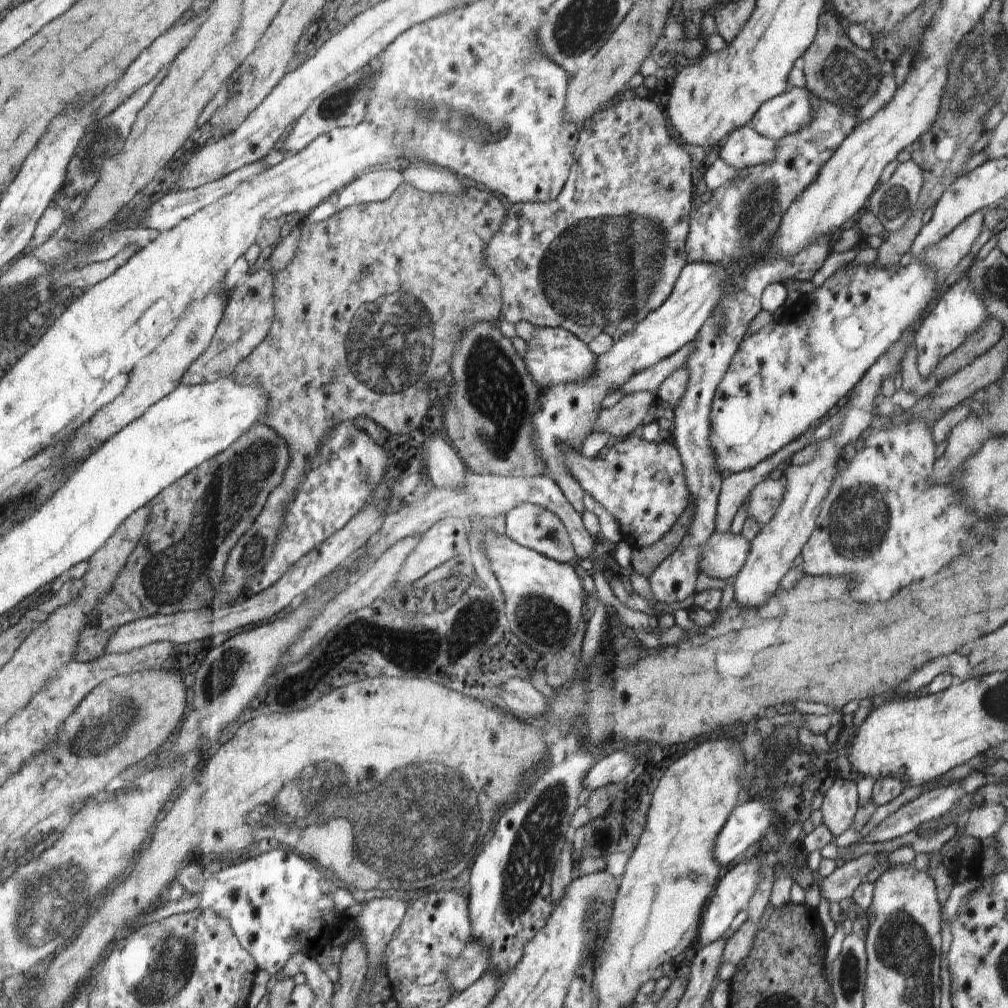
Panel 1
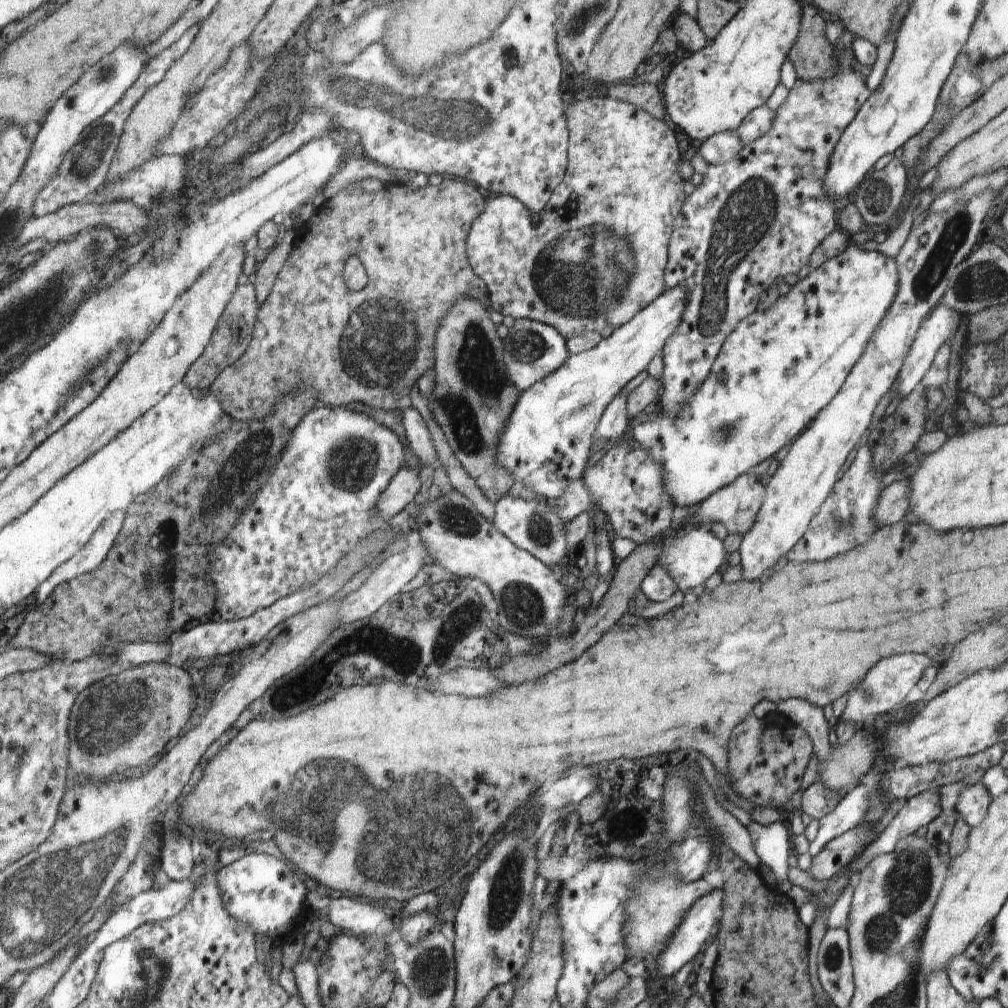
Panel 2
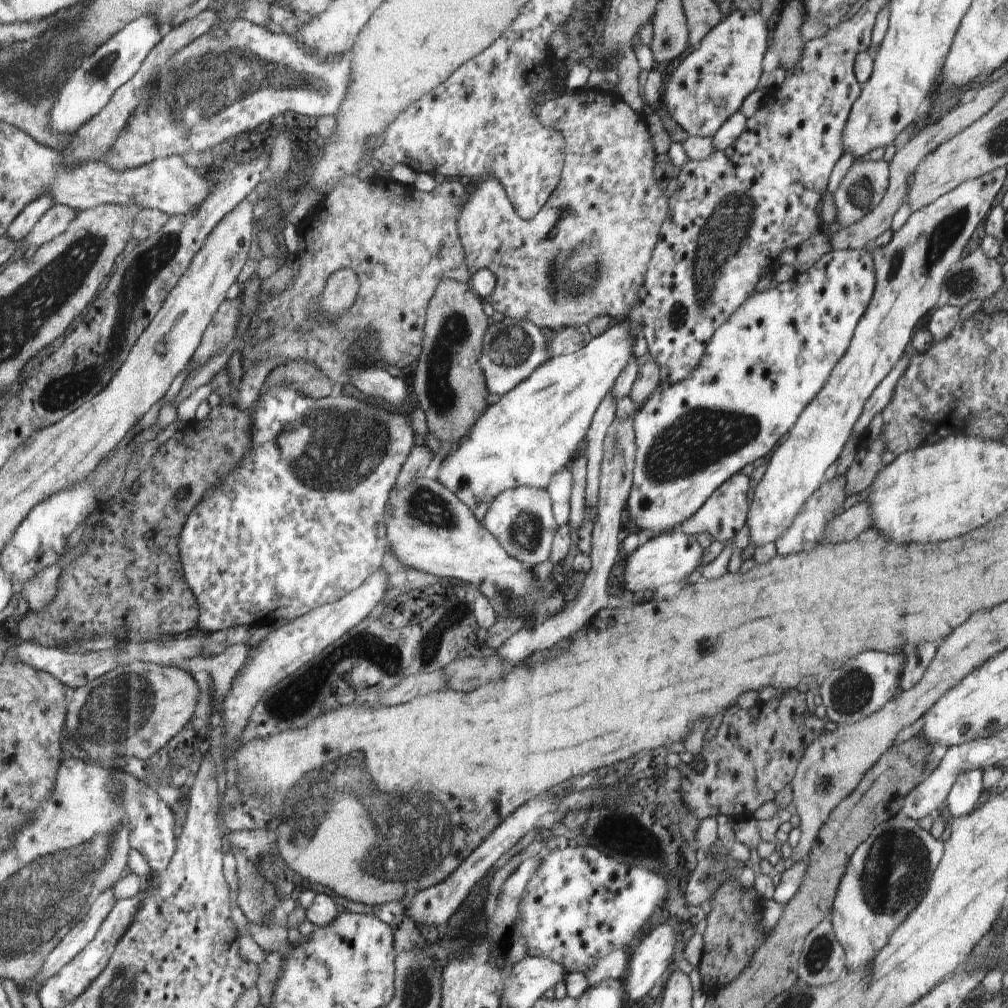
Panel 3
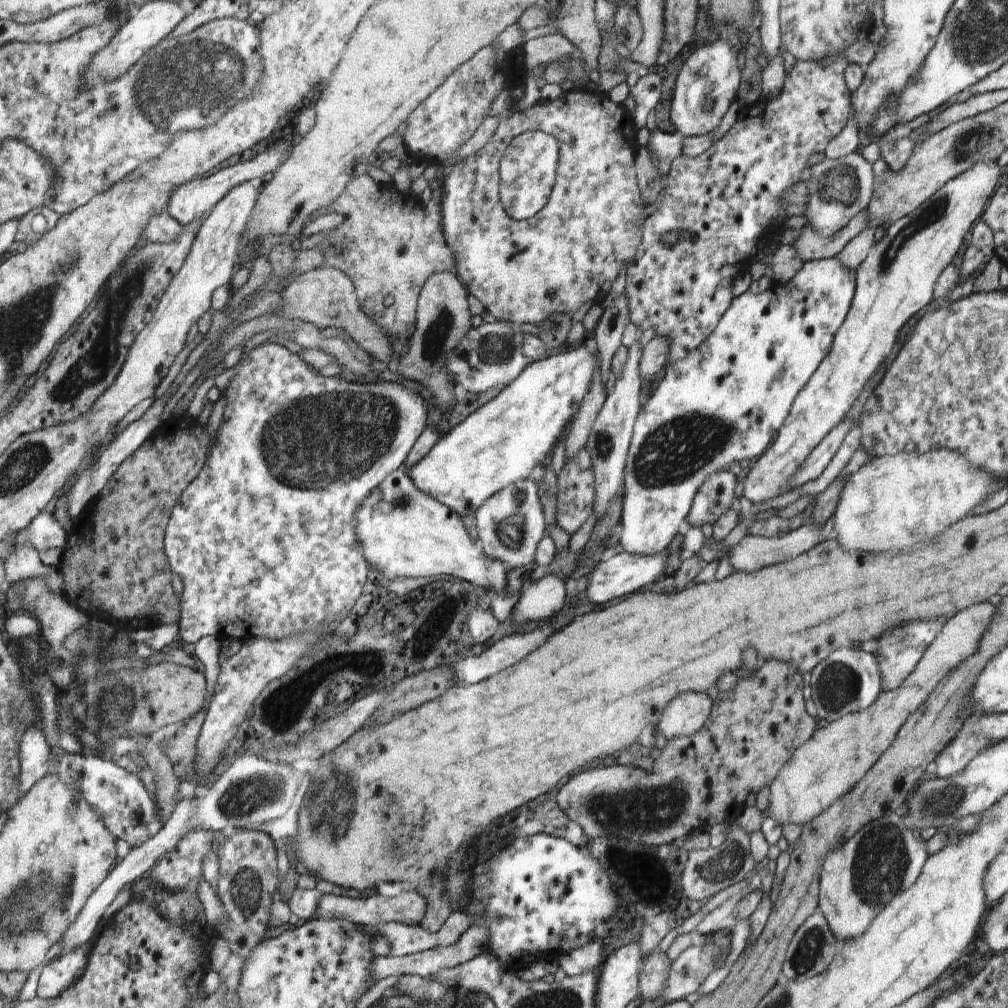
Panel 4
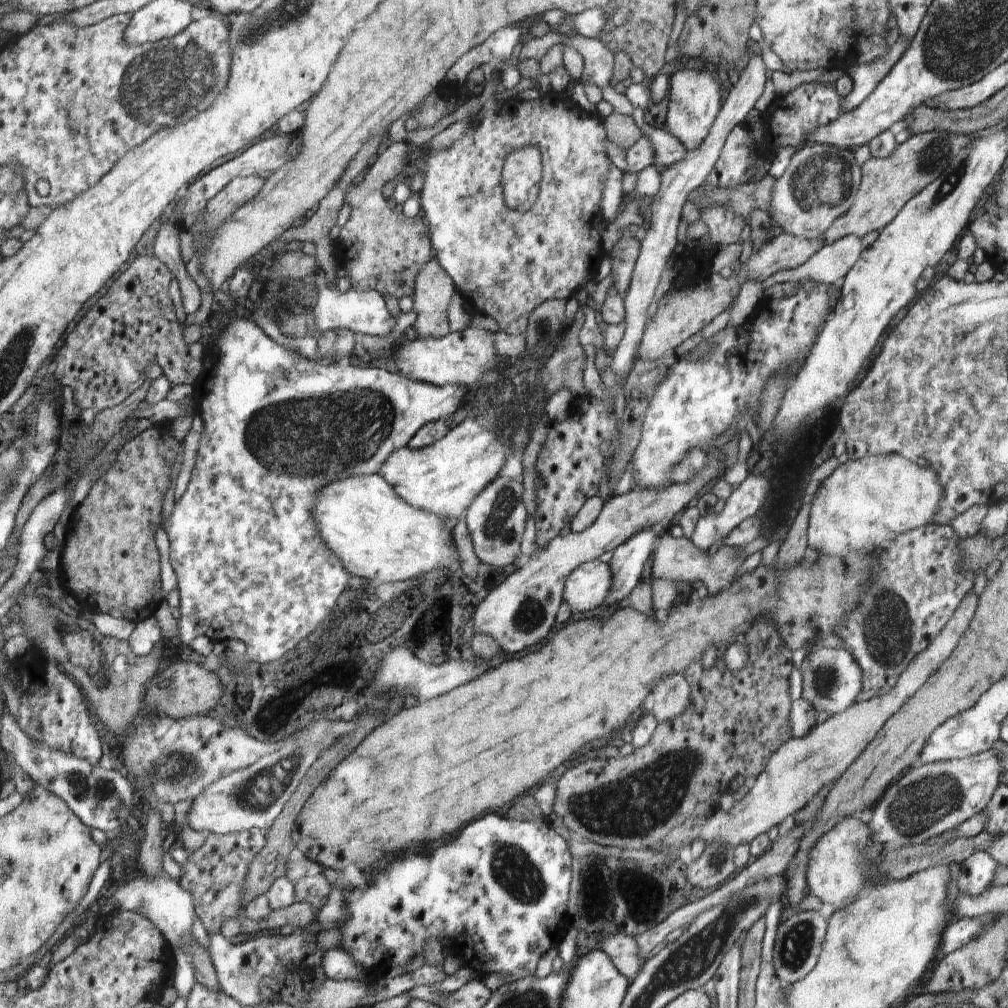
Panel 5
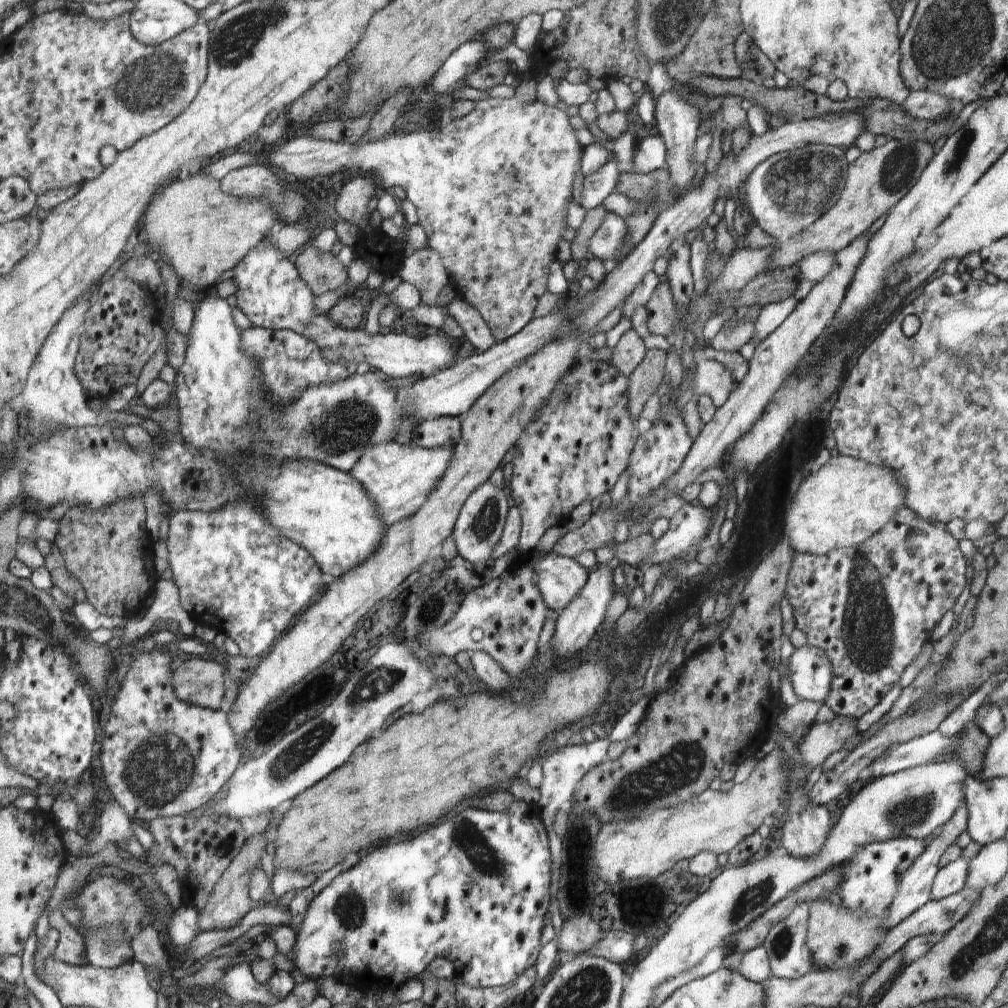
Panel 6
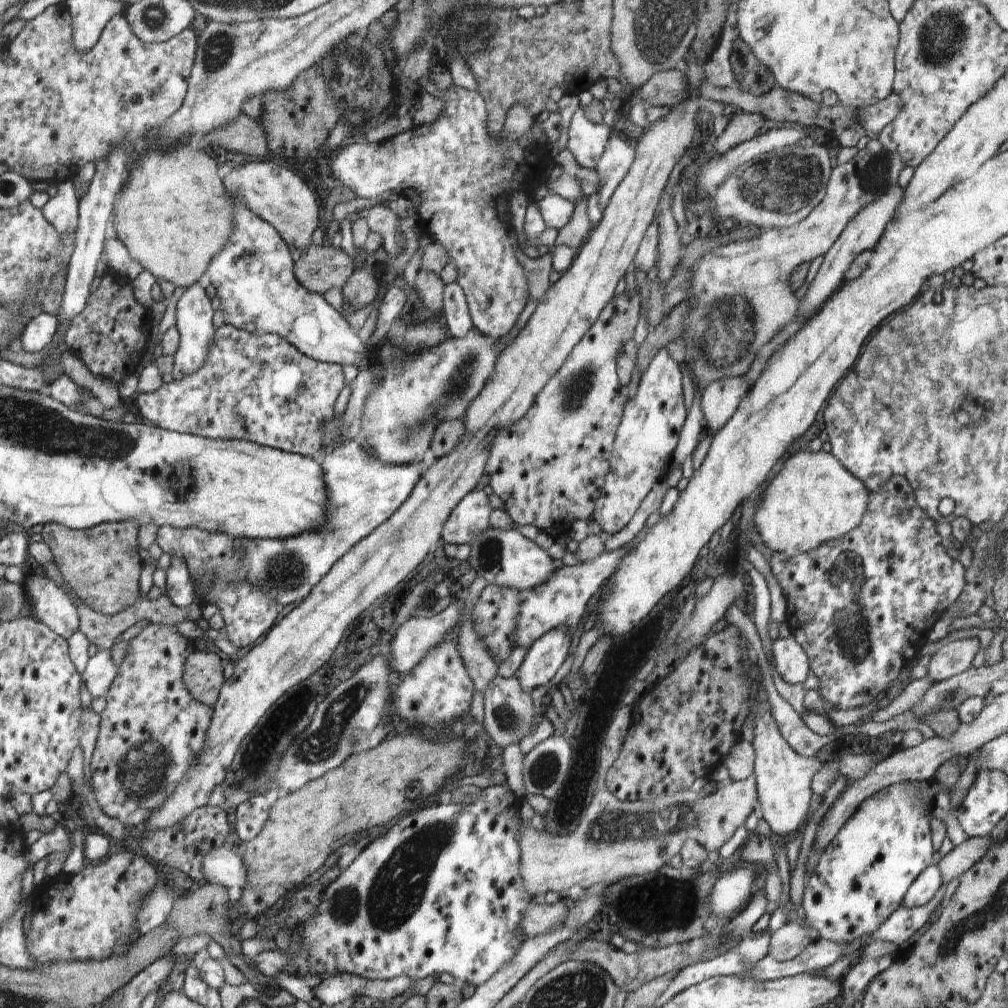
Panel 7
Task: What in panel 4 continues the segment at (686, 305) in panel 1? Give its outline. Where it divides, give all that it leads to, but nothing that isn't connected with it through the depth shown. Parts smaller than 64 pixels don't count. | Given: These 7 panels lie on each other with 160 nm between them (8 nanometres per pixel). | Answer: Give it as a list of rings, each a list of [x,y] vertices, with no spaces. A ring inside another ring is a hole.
[[[585,343],[574,349],[564,348],[543,360],[533,361],[496,398],[472,412],[453,430],[447,430],[431,452],[418,464],[414,464],[414,468],[408,468],[406,473],[422,492],[428,492],[462,517],[474,516],[502,488],[516,484],[518,480],[526,480],[536,464],[550,454],[550,450],[562,436],[564,426],[568,426],[572,416],[576,414],[576,402],[580,402],[588,392],[594,364],[594,354],[586,348]]]

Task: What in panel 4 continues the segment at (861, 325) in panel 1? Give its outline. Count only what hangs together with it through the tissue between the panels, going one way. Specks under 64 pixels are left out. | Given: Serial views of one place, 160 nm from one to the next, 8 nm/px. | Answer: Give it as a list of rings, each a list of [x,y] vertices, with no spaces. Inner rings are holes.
[[[838,258],[810,260],[805,262],[800,272],[789,281],[789,283],[775,283],[766,292],[754,294],[751,290],[744,292],[731,302],[731,306],[723,313],[718,326],[708,338],[704,340],[699,348],[691,351],[686,358],[666,366],[663,378],[659,381],[656,391],[641,405],[641,412],[636,418],[633,428],[633,436],[627,456],[626,468],[624,472],[624,495],[621,509],[622,536],[619,538],[622,544],[623,552],[629,554],[648,554],[654,556],[662,552],[668,544],[674,540],[685,523],[686,518],[692,508],[692,502],[698,488],[706,480],[706,476],[712,476],[718,470],[726,470],[731,462],[741,460],[752,460],[756,456],[762,456],[764,452],[773,444],[773,440],[786,422],[786,416],[802,390],[804,390],[810,376],[814,376],[816,368],[819,368],[822,360],[828,356],[830,348],[834,344],[834,336],[842,322],[846,320],[850,310],[850,304],[853,304],[854,292],[856,292],[856,269],[846,268],[840,264]]]

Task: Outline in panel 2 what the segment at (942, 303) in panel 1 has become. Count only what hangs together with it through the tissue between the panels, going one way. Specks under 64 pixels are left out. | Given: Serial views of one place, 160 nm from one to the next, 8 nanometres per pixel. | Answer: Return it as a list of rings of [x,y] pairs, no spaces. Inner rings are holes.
[[[939,304],[923,321],[893,384],[896,398],[906,398],[921,382],[934,355],[950,334],[955,334],[964,316]]]

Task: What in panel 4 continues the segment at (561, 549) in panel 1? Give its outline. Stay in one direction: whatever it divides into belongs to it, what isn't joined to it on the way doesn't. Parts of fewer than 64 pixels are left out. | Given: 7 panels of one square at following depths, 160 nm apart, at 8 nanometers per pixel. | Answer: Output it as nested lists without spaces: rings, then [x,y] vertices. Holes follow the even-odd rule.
[[[526,478],[502,488],[502,491],[494,495],[474,516],[478,541],[490,558],[510,564],[511,568],[526,566],[534,560],[536,544],[540,542],[546,530],[534,482]]]

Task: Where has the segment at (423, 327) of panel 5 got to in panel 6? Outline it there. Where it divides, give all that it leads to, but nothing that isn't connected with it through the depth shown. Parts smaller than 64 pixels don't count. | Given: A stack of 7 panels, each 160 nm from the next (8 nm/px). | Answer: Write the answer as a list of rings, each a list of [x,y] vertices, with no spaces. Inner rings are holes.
[[[428,247],[408,256],[399,276],[418,290],[424,305],[438,305],[440,292],[451,282],[440,254]]]

